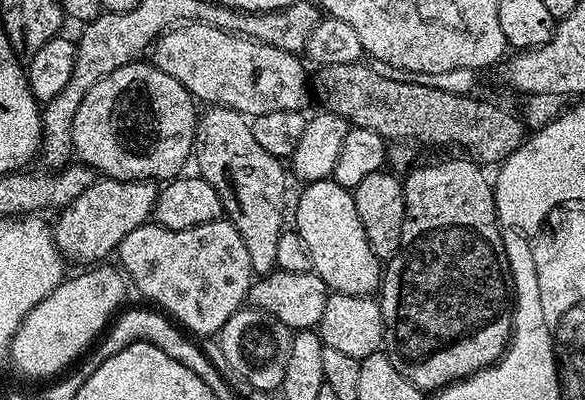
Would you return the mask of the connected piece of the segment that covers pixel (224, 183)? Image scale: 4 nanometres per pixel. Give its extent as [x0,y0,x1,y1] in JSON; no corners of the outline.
[195,105,286,277]

